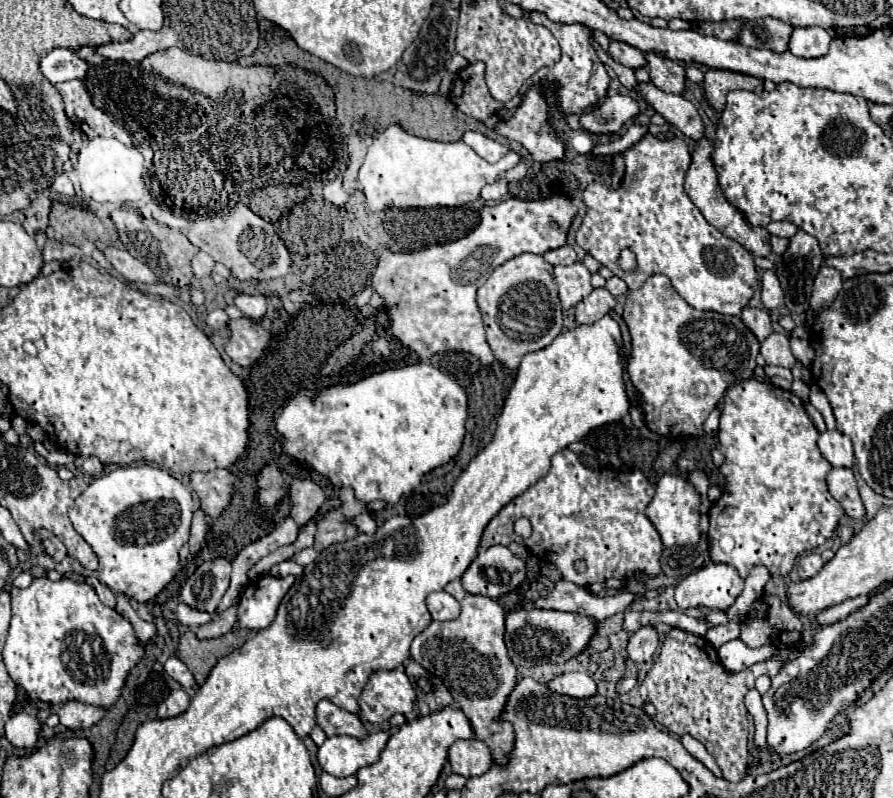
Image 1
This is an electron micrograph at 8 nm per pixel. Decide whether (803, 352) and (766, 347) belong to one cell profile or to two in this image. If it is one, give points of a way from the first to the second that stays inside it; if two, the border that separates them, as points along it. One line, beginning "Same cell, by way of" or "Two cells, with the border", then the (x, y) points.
Two cells, with the border (790, 338), (790, 347), (792, 353), (795, 355), (796, 361)

